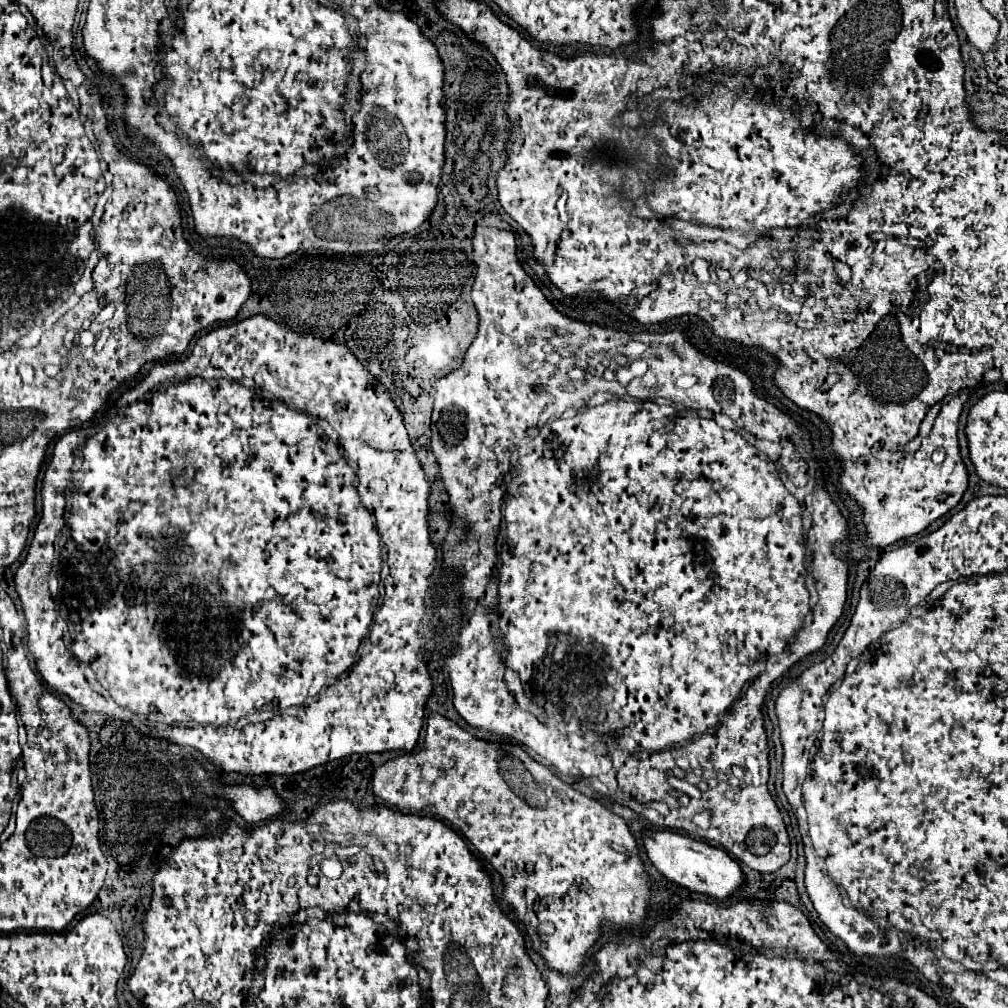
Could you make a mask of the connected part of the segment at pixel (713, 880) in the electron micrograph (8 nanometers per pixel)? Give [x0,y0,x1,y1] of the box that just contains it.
[643,830,745,902]

